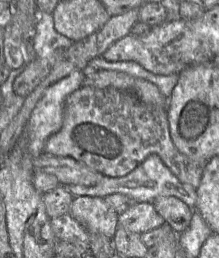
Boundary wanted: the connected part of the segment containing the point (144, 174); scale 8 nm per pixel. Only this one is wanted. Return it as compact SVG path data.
M152 154L149 155L140 165L133 171L122 177L107 177L104 176L93 186L84 185L61 185L65 186L68 191L74 196L91 196L91 197L106 197L112 194L123 194L137 203L152 203L157 197L176 197L183 201L189 208L193 210L197 203L197 192L189 184L181 183L178 178L166 167L161 158Z

